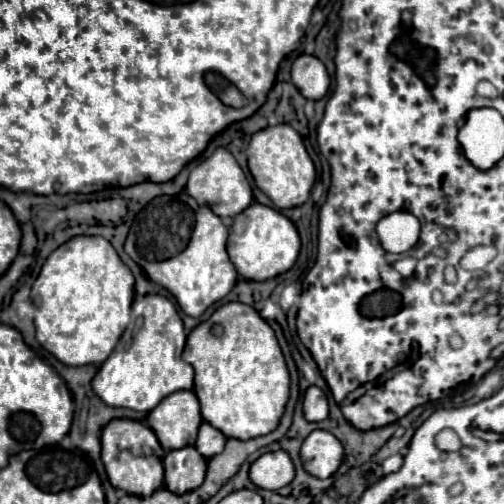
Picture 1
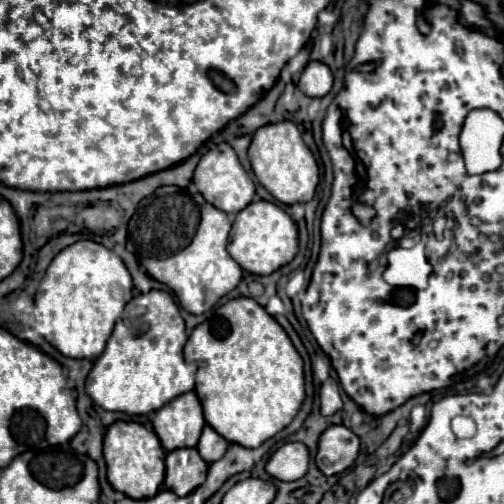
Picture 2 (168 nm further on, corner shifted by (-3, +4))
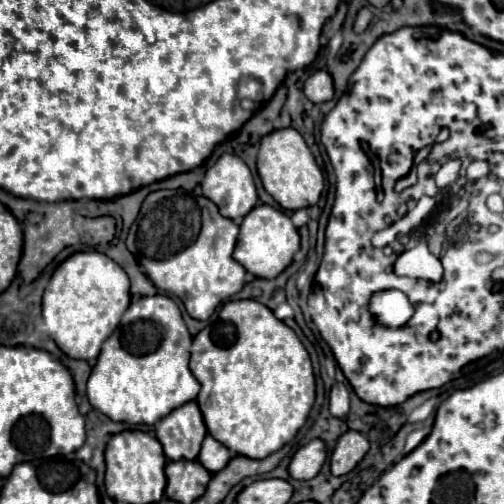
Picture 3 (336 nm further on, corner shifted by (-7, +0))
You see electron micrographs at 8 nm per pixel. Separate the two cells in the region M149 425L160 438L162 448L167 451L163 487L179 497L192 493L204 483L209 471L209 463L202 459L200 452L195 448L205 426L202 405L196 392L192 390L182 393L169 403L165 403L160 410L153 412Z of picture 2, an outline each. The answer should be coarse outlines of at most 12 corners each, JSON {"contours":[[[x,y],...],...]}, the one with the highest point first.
{"contours":[[[194,390],[150,417],[165,451],[196,447],[205,419]],[[195,447],[167,452],[163,487],[184,497],[209,463]]]}

